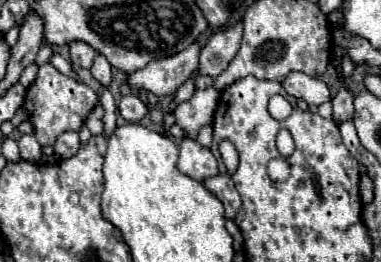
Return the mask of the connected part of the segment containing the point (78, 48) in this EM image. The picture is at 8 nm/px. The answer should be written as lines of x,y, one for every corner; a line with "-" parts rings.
82,41
70,43
70,61
72,61
72,65
90,67
92,61
94,61
94,55
96,55
96,51
88,43
82,43

